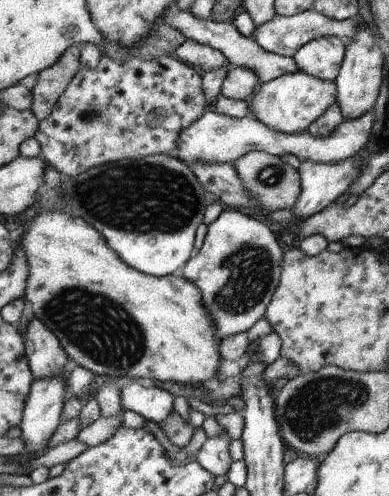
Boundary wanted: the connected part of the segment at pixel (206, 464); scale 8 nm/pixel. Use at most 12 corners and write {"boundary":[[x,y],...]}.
{"boundary":[[230,434],[207,438],[196,460],[215,477],[232,464]]}

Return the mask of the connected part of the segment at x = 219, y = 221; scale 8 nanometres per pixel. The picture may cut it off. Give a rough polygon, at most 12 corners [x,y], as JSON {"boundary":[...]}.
{"boundary":[[225,206],[180,270],[220,340],[267,314],[286,249]]}

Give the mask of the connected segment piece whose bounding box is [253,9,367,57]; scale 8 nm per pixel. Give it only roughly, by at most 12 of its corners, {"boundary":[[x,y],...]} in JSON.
{"boundary":[[310,9],[255,26],[266,52],[293,57],[321,36],[354,40],[360,15],[337,21]]}

